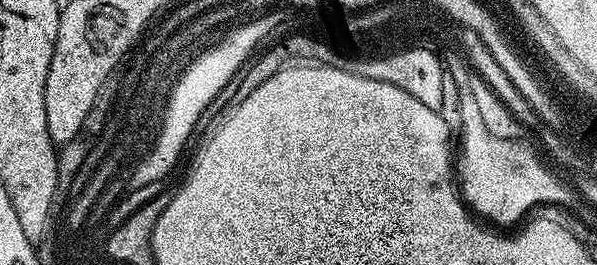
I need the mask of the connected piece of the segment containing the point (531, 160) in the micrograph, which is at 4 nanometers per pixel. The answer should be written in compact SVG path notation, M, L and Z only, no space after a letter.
M469 97L459 103L459 110L462 133L461 149L459 145L455 157L455 177L465 204L478 218L497 227L513 227L536 205L575 205L574 196L565 192L561 184L553 184L550 177L545 177L546 166L539 157L523 155L517 145L501 145L501 141L493 141L493 137L481 129L481 117L475 116Z

